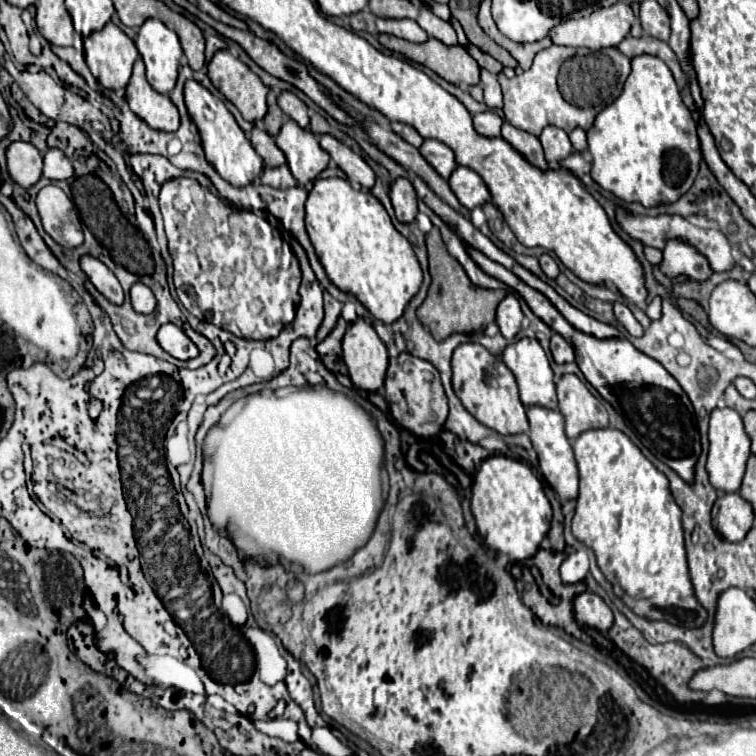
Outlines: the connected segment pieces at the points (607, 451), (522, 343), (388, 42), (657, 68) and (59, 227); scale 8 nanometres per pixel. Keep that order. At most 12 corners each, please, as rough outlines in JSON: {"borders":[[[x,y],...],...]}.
{"borders":[[[615,428],[573,452],[573,536],[635,614],[701,626],[681,508]],[[521,338],[501,360],[525,406],[557,410],[553,370],[537,340]],[[379,42],[457,86],[479,84],[479,64],[463,46]],[[637,56],[587,130],[591,176],[645,208],[699,172],[673,74]],[[55,184],[37,194],[45,232],[63,248],[83,244],[71,198]]]}

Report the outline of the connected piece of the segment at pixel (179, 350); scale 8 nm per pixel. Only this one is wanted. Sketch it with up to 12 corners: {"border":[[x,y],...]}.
{"border":[[175,324],[157,332],[159,346],[177,360],[197,358],[197,346]]}

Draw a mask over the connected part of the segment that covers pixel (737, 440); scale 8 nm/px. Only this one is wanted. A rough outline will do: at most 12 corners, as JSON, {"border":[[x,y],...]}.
{"border":[[733,408],[709,422],[707,474],[713,488],[737,492],[751,440]]}

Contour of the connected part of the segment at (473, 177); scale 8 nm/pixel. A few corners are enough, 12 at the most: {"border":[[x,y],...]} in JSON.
{"border":[[457,166],[449,186],[465,208],[491,202],[487,184]]}

